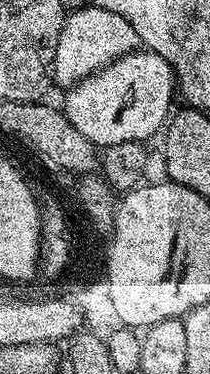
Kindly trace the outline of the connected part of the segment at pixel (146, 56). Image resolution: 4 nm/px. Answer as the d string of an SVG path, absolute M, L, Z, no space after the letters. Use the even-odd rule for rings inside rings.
M139 48L130 54L120 56L112 64L100 68L96 73L77 82L75 86L69 87L64 97L63 113L66 119L74 122L73 126L76 129L89 134L95 142L108 142L110 145L121 144L125 141L145 143L146 138L152 137L157 130L159 133L165 127L172 113L172 107L175 105L174 98L176 102L176 83L172 68L168 60L164 60L164 56Z

